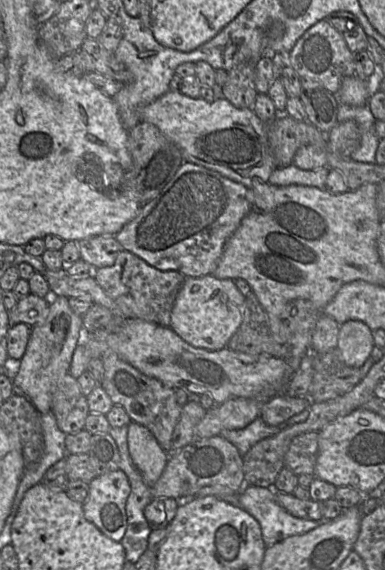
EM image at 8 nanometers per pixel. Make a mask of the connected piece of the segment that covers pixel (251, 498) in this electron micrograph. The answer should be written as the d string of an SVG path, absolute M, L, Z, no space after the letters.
M245 485L238 494L238 505L257 520L266 547L305 534L324 522L291 515L276 501L275 490L271 488Z

